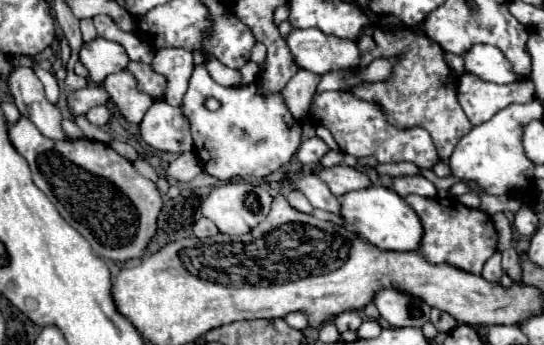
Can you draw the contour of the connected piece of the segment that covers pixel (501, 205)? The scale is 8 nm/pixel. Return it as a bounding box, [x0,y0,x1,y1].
[477,193,519,213]

